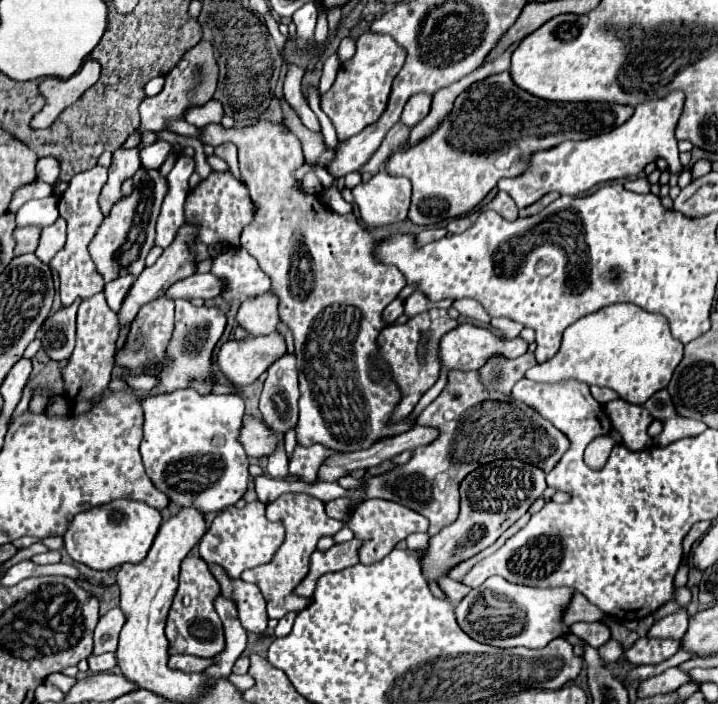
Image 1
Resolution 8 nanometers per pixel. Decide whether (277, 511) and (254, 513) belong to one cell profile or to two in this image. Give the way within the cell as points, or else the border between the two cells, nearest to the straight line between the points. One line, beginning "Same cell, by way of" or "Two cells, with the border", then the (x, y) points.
Two cells, with the border (240, 578), (240, 575), (245, 570), (273, 561), (280, 545), (284, 542), (285, 527), (280, 522), (270, 521), (266, 517), (265, 506)

